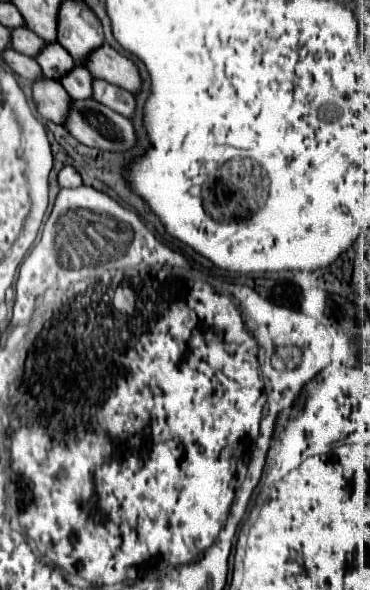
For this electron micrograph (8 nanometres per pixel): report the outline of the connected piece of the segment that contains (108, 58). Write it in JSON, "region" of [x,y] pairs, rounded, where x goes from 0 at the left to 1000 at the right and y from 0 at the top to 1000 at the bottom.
{"region":[[[297,76],[259,83],[232,103],[232,117],[249,124],[249,131],[335,147],[362,161],[384,154],[384,131],[373,110],[314,83],[303,83]]]}

